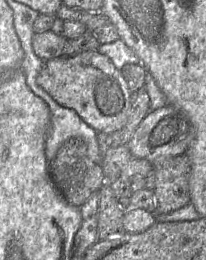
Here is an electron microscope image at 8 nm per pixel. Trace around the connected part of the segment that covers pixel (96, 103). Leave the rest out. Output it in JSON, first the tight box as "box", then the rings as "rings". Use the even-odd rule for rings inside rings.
{"box":[36,51,131,132],"rings":[[[98,51],[44,61],[36,81],[56,102],[76,111],[97,132],[115,131],[127,122],[131,97],[128,84],[121,70]]]}

